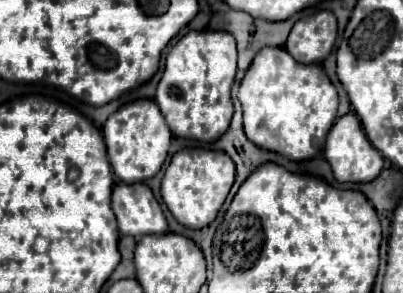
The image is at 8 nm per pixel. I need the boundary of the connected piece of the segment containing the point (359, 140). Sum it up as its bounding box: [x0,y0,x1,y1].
[324,112,384,182]

